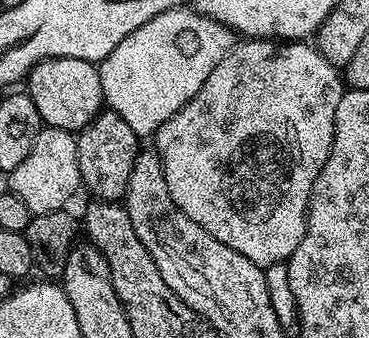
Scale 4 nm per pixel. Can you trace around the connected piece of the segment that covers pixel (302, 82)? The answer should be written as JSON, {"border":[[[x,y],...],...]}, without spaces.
{"border":[[[247,39],[239,41],[234,49],[208,73],[208,81],[200,85],[200,93],[184,105],[152,136],[153,150],[157,151],[164,165],[164,181],[168,181],[168,193],[172,193],[172,201],[188,218],[196,221],[200,229],[212,233],[216,241],[224,241],[228,249],[236,249],[240,257],[248,257],[260,268],[271,267],[277,263],[286,263],[290,254],[300,245],[306,232],[306,210],[310,207],[310,194],[316,185],[316,177],[320,177],[320,169],[324,169],[324,161],[328,161],[328,153],[334,140],[334,118],[336,105],[340,105],[340,97],[344,90],[344,79],[339,68],[331,63],[318,51],[317,46],[306,41],[275,41],[274,39]]]}

